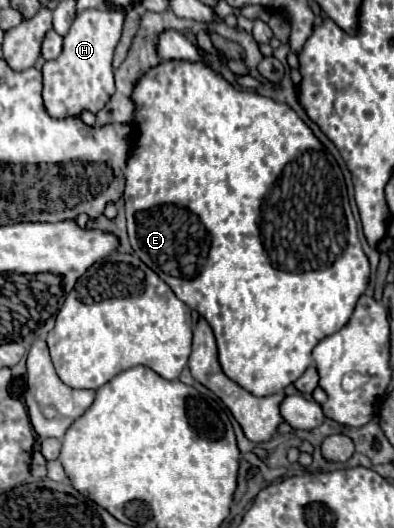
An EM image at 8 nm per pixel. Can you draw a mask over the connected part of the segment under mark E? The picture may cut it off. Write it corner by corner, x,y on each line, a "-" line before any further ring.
205,60
159,62
135,82
131,100
135,102
135,112
131,118
135,132
131,136
123,198
127,212
127,232
135,254
145,260
145,264
149,264
149,268
153,268
153,272
157,272
157,276
165,280
165,284
169,284
179,300
183,300
191,310
197,310
211,324
219,346
219,364
233,382
255,396
271,396
283,392
309,368
309,364
313,362
311,350
315,348
315,344
347,324
357,300
363,296
369,284
369,260
357,238
357,224
351,214
349,196
339,164
317,140
311,128
287,104
275,102
273,98
261,96
257,92
235,88

